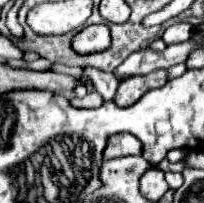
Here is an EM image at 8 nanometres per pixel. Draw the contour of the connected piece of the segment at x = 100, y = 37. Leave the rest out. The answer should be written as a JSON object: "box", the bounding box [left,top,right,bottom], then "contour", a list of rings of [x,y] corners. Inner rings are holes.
{"box":[72,24,110,54],"contour":[[[106,24],[86,26],[72,40],[72,48],[78,54],[92,54],[98,50],[104,50],[106,46],[110,46],[110,30]]]}

